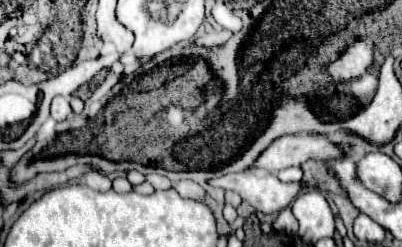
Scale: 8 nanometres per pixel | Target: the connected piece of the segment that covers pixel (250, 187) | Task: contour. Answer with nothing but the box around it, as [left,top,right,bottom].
[207,171,305,213]

